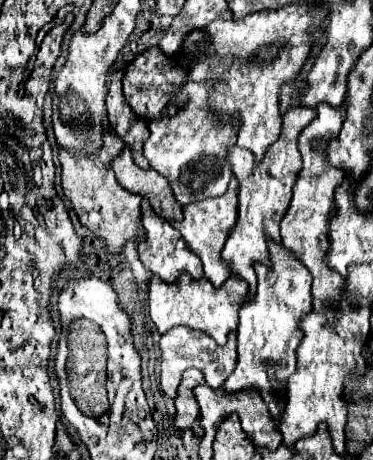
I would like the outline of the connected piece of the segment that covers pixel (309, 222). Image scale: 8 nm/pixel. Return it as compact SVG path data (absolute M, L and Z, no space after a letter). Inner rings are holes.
M319 103L317 109L317 117L301 131L299 135L299 153L303 159L303 167L299 171L299 177L295 181L293 187L293 199L291 205L285 213L285 217L281 219L281 241L283 247L289 249L295 259L301 259L301 263L309 269L309 273L313 275L313 311L319 311L323 315L327 315L327 323L335 323L337 321L337 313L333 309L333 301L339 301L339 295L343 295L343 287L345 281L343 277L339 277L335 271L331 271L323 257L327 251L327 221L329 215L333 211L333 191L337 185L341 185L343 181L343 171L337 167L331 167L325 163L325 147L327 141L337 137L343 125L343 117L345 117L345 105L343 109L333 109L327 103ZM311 141L321 141L319 147L311 147Z

